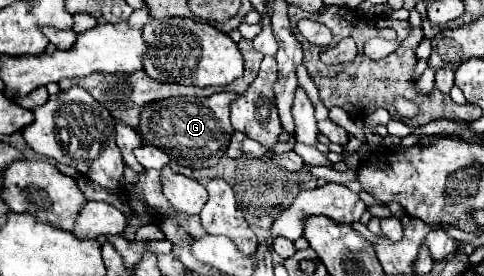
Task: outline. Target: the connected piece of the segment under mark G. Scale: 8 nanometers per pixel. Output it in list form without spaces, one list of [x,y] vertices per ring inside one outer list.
[[[221,92],[209,98],[187,100],[185,96],[173,96],[149,102],[141,108],[139,116],[139,136],[149,144],[163,148],[171,154],[171,160],[185,168],[209,168],[219,162],[219,158],[227,152],[233,128],[229,122],[229,104],[237,94]]]

